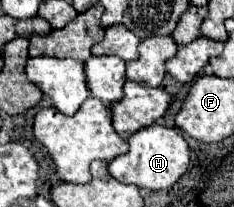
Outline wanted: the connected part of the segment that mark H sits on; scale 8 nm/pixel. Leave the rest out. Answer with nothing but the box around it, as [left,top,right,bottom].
[108,124,190,190]

